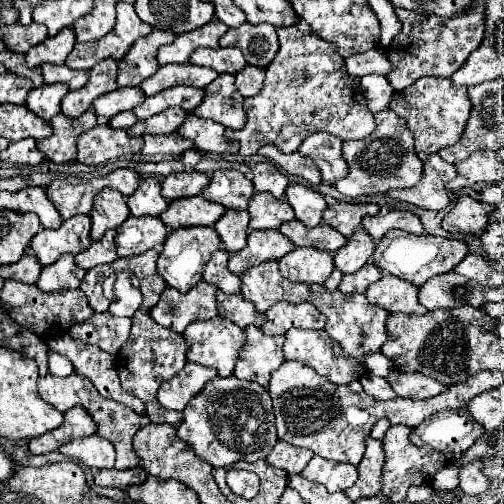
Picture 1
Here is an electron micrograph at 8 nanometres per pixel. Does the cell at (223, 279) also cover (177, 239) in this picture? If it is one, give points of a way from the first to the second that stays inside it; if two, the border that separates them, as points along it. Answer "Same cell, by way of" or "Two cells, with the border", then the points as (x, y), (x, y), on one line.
Two cells, with the border (203, 279), (204, 266), (210, 261), (210, 258), (214, 255), (214, 252), (217, 252), (219, 249), (222, 248)

